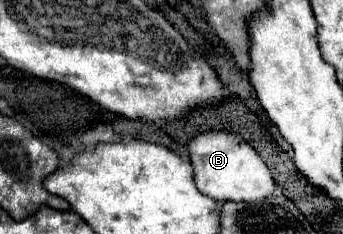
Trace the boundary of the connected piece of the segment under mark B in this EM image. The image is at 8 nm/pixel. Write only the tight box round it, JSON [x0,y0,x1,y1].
[187,130,275,202]

